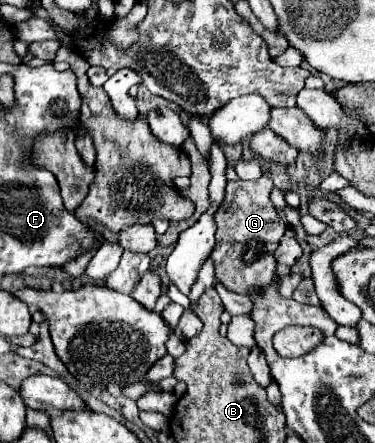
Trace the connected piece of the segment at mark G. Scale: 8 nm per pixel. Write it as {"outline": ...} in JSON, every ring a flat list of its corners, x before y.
{"outline":[[261,176,255,182,233,180,227,182,225,200,215,212,215,248,211,252,211,260,215,262,215,272,221,284,237,294,245,294,257,290,261,286,271,284,277,268,275,250,287,224,281,220,279,212,269,202,269,192,273,188,273,180]]}

